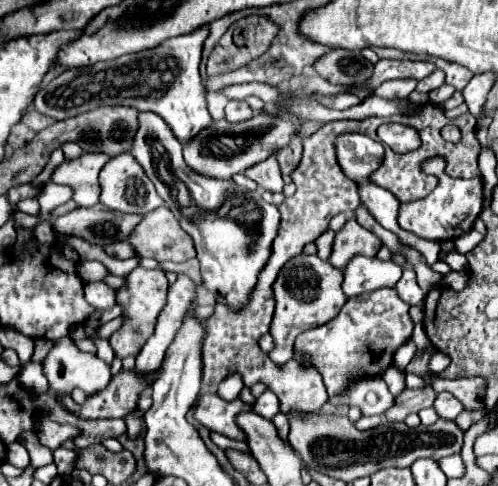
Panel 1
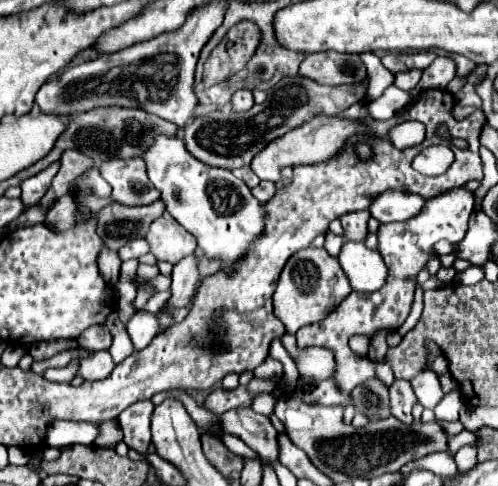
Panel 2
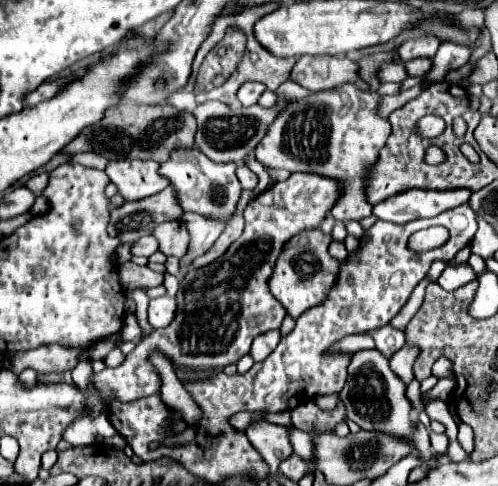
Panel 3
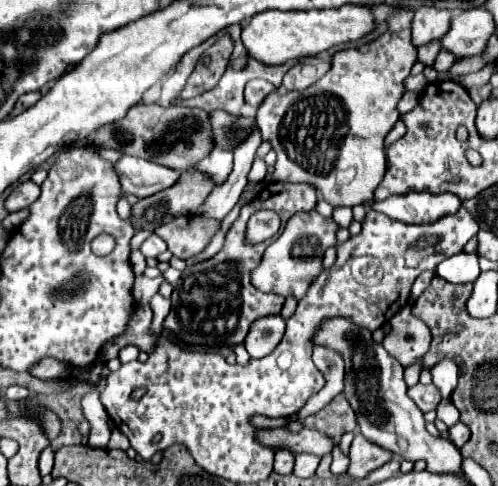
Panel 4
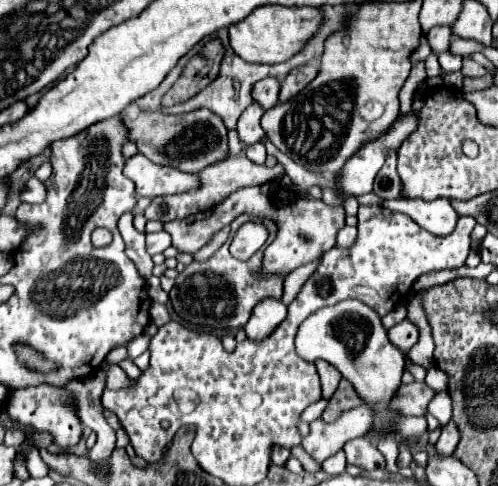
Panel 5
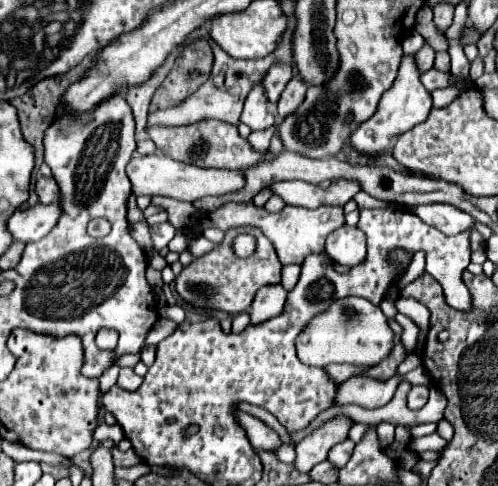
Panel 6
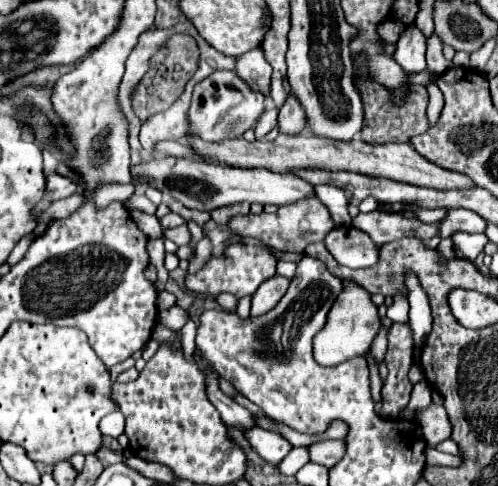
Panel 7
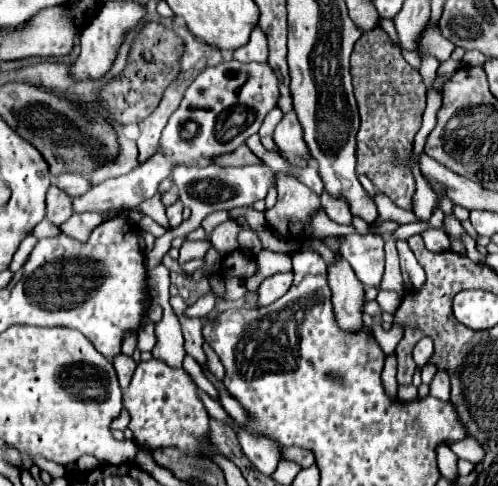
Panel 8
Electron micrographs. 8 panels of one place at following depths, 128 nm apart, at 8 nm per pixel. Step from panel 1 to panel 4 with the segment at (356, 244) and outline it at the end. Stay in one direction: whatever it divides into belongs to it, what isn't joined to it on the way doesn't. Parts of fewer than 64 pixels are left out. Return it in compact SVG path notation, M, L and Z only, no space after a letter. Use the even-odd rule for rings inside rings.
M398 8L388 22L388 30L376 40L360 46L338 50L332 56L332 68L316 84L302 92L272 92L258 108L256 124L264 140L272 142L278 154L276 170L270 176L274 182L312 182L322 190L322 196L332 206L356 206L372 198L376 186L386 172L386 156L382 142L400 118L398 102L404 96L404 80L416 62L418 48L412 42L412 16L408 8Z

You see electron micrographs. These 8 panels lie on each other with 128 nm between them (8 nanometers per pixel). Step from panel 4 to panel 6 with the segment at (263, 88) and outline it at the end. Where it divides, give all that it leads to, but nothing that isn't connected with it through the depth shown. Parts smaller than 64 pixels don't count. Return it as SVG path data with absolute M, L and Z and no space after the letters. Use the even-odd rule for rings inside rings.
M284 62L272 64L272 68L266 72L264 82L262 82L264 88L266 88L266 92L268 92L268 100L270 102L276 104L280 100L280 94L286 88L286 84L288 84L290 78L292 78L292 68L288 64L284 64Z

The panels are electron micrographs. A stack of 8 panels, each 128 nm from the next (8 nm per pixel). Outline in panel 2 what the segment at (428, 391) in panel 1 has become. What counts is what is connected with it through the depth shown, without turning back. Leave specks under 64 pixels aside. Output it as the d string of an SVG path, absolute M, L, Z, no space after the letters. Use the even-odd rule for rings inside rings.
M394 380L390 386L390 408L392 414L404 422L412 424L412 404L416 402L416 396L412 392L412 384L408 380Z

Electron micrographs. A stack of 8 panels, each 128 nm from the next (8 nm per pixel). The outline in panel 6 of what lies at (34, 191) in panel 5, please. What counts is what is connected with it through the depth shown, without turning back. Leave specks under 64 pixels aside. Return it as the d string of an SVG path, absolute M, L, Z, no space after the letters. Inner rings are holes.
M40 176L36 180L36 192L38 192L42 204L52 204L52 202L58 202L60 200L60 186L56 184L54 178Z

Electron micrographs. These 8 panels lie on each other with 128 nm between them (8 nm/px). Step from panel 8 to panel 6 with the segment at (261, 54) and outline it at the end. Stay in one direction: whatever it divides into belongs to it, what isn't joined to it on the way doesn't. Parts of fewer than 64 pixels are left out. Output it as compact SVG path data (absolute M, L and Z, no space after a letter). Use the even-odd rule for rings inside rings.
M256 82L250 94L246 96L240 120L248 124L252 130L264 130L274 124L274 114L268 110L268 98L262 82Z

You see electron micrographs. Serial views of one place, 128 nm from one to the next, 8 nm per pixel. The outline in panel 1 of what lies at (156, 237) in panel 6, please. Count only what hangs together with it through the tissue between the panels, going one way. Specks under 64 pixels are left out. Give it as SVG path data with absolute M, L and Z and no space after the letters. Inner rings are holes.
M116 242L116 244L110 244L110 246L104 246L104 250L106 250L106 254L110 254L110 256L114 256L114 258L120 258L120 260L136 256L134 246L128 244L128 242Z

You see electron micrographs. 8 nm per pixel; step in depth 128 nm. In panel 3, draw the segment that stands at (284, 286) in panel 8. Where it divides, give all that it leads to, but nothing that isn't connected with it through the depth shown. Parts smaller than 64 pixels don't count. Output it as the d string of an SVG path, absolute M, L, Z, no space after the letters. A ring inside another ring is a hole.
M268 330L254 338L250 356L254 358L254 362L262 362L268 354L272 354L272 350L278 346L278 342L280 342L280 330Z

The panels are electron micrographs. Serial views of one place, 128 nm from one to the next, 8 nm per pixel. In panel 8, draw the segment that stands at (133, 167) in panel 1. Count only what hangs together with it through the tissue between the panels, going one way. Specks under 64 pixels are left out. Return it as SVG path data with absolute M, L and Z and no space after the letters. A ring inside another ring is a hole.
M208 164L206 168L194 168L194 166L180 166L176 172L172 172L174 184L178 186L178 194L184 206L192 208L194 220L184 220L182 226L170 230L155 240L152 251L145 255L147 269L152 269L162 262L163 256L171 248L171 242L176 236L184 238L190 230L198 228L200 222L214 210L232 210L232 208L244 208L252 206L256 200L264 200L268 194L268 188L274 180L274 172L268 166L244 166L244 168L222 168L218 164Z

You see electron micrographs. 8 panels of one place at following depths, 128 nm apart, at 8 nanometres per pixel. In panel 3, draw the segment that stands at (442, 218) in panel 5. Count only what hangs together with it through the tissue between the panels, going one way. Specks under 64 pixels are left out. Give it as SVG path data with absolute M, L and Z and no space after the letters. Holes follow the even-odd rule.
M408 190L374 206L372 214L380 220L406 224L418 218L434 218L444 210L468 202L472 192L460 190Z

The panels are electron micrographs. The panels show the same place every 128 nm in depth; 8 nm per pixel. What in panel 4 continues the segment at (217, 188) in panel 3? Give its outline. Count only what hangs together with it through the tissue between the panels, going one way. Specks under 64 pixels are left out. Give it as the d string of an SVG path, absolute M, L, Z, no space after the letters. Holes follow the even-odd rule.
M216 148L214 152L210 152L208 158L204 158L200 164L196 164L194 170L208 174L208 176L212 176L212 180L216 184L222 184L222 180L232 170L232 152L224 150L224 148Z

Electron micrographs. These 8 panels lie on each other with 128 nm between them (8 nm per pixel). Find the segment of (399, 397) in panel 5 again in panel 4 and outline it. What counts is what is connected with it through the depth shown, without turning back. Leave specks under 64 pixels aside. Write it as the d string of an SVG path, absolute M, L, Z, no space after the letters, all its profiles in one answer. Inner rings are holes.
M416 384L412 388L408 388L408 396L414 400L414 404L422 410L422 412L428 412L428 410L434 410L440 402L440 392L434 384L430 386L424 386L424 384Z

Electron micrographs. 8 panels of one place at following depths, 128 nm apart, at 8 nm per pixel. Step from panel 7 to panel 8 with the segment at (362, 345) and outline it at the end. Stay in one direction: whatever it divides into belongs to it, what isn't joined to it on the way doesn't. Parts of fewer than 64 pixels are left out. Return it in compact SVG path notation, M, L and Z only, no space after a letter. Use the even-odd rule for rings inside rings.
M326 236L324 244L334 252L334 260L328 264L328 286L332 290L332 304L336 312L336 320L340 326L348 332L356 332L356 328L362 328L362 304L364 304L364 286L360 280L356 280L356 274L352 266L340 256L340 236Z

